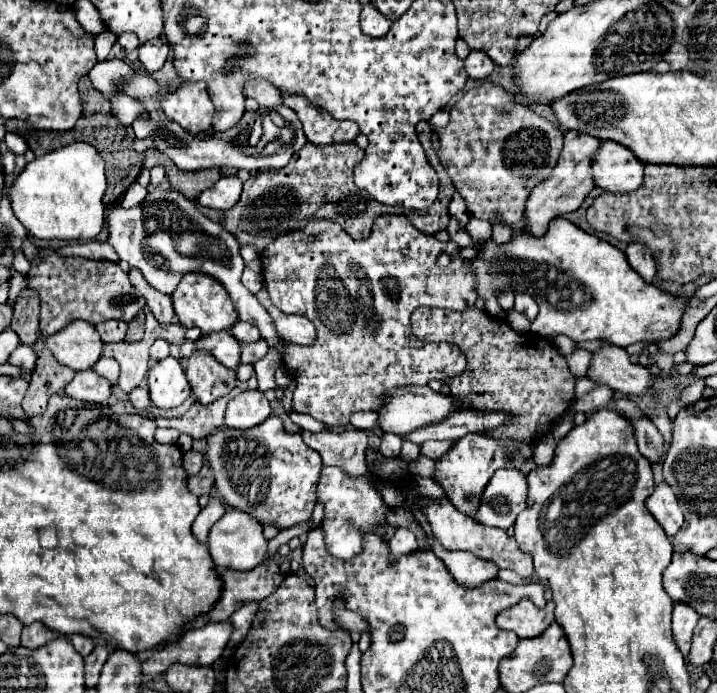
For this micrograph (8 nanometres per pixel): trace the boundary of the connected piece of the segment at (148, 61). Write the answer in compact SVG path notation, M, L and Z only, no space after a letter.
M154 38L152 42L142 44L138 48L138 52L140 52L140 62L146 68L146 72L158 72L164 66L164 62L168 60L170 46L162 38Z

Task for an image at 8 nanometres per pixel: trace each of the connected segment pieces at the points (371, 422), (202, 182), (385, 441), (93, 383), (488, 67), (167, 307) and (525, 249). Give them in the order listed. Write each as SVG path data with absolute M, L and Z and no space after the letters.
M356 412L350 416L350 422L356 430L370 430L378 426L378 414L376 412Z
M166 160L164 168L166 168L166 176L170 178L170 186L178 186L178 190L184 196L194 198L194 200L198 198L198 194L202 190L206 190L208 186L212 186L216 182L216 178L222 176L220 168L218 170L210 168L210 170L198 170L198 172L184 172L172 160Z
M384 434L382 436L382 446L380 446L380 452L388 458L398 458L400 456L400 446L402 446L402 440L394 434Z
M82 370L76 372L72 382L64 388L66 396L76 398L76 400L86 400L86 402L96 402L96 404L106 404L112 386L106 378L98 376L94 370Z
M472 50L470 56L464 60L464 64L466 64L468 76L474 78L474 80L484 80L494 70L494 62L480 50Z
M132 268L130 270L130 282L132 286L138 288L138 292L146 298L148 306L150 306L150 312L154 314L154 318L164 324L164 326L170 326L170 324L176 324L176 314L174 314L174 308L172 308L172 298L166 296L166 294L160 294L156 288L148 286L148 282L144 282L144 278L140 278L138 270Z
M558 218L548 226L544 238L524 238L516 234L506 246L496 246L488 240L480 248L480 258L470 260L476 272L478 296L484 298L484 310L492 316L502 316L502 308L494 290L528 290L536 296L540 314L532 324L538 336L554 338L564 334L572 340L606 340L614 346L646 342L658 344L672 338L680 330L682 316L688 306L688 296L676 296L648 284L626 260L626 254L616 246L592 236L566 218Z

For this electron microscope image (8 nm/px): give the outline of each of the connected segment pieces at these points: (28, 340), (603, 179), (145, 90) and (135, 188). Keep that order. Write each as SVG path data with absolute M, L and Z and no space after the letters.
M22 290L16 304L10 328L18 334L20 342L32 346L38 340L38 324L40 324L40 300L34 290Z
M602 142L592 156L592 180L606 192L632 192L640 188L644 164L616 142Z
M106 60L98 62L90 72L88 78L92 86L102 92L106 98L124 92L132 98L158 98L160 88L152 76L134 74L134 70L124 60Z
M134 182L134 184L128 188L128 192L120 198L118 206L122 206L122 208L132 208L132 206L136 206L140 200L144 200L144 194L146 194L146 188L140 186L138 182Z

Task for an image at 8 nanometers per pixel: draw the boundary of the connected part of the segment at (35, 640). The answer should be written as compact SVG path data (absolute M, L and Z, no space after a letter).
M34 622L34 624L28 624L24 626L22 630L22 646L24 648L30 648L30 650L36 650L36 648L42 648L44 644L52 642L56 638L56 634L52 630L48 630L44 624L40 622Z

